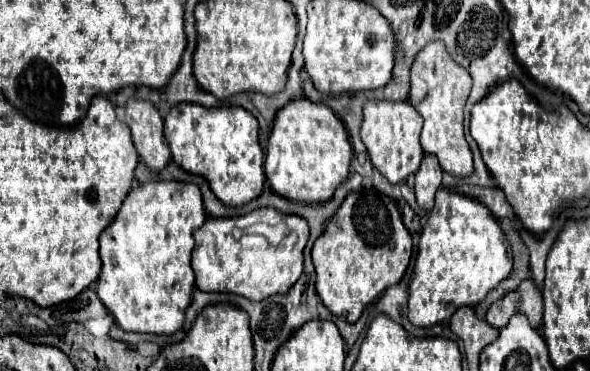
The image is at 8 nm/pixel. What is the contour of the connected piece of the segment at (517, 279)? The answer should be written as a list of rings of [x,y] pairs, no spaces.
[[[500,221],[500,227],[502,227],[502,231],[504,231],[504,235],[506,235],[506,239],[508,239],[508,243],[510,243],[510,249],[512,249],[514,269],[512,269],[512,273],[508,275],[508,279],[504,279],[482,303],[478,303],[478,305],[474,307],[474,311],[476,311],[476,315],[478,315],[480,319],[484,319],[486,309],[488,309],[494,301],[502,299],[506,293],[510,293],[512,289],[516,289],[516,287],[518,287],[524,279],[528,279],[528,275],[530,275],[528,249],[524,247],[524,243],[522,243],[522,239],[518,237],[518,233],[512,229],[512,223],[510,223],[510,221]]]

